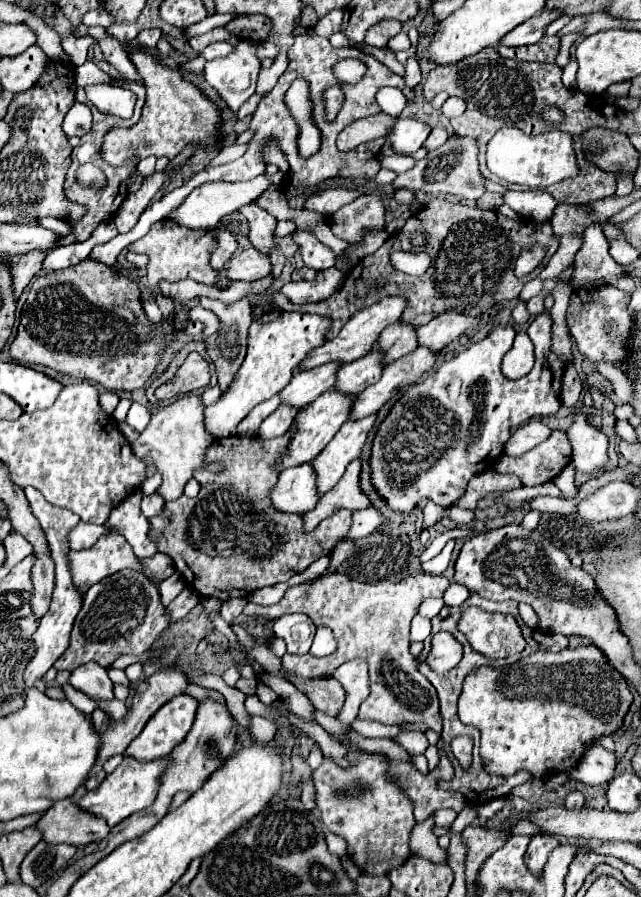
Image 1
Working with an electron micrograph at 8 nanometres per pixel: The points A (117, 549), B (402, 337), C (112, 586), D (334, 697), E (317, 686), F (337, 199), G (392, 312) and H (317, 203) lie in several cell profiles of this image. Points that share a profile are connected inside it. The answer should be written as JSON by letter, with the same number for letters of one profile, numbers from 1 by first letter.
{"A":1,"B":2,"C":3,"D":4,"E":4,"F":5,"G":6,"H":5}

